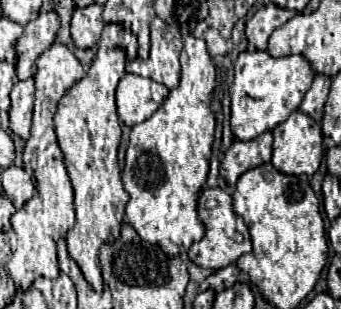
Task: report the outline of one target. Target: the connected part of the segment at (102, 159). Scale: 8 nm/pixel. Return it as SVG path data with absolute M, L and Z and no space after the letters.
M109 23L103 27L98 47L109 50L122 47L127 57L121 49L115 49L113 53L97 53L89 73L63 95L55 113L55 131L59 147L65 155L65 167L73 183L77 213L75 227L67 233L67 249L71 259L79 265L87 283L97 293L105 287L99 263L101 245L119 237L125 205L129 201L129 193L123 189L121 183L121 168L117 160L121 125L115 107L115 89L119 79L125 75L127 58L137 56L137 36L121 25Z

